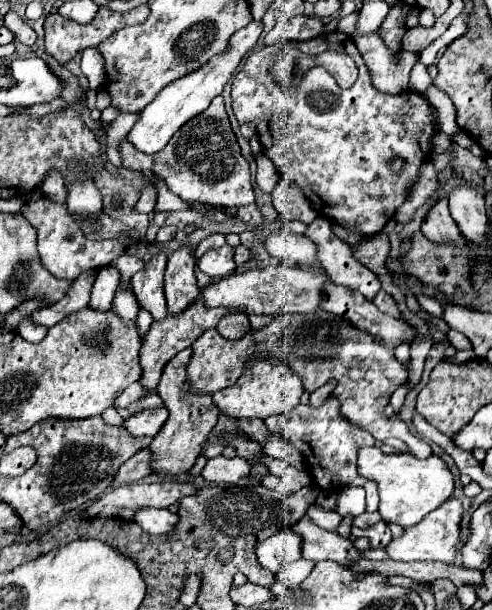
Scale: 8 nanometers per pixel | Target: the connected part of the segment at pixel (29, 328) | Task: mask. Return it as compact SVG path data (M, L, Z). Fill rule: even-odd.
M23 318L21 322L19 322L19 326L17 326L17 332L25 338L25 340L29 340L29 342L41 342L45 336L47 336L47 328L43 328L43 326L39 326L39 324L35 324L33 320L29 320L29 318Z

